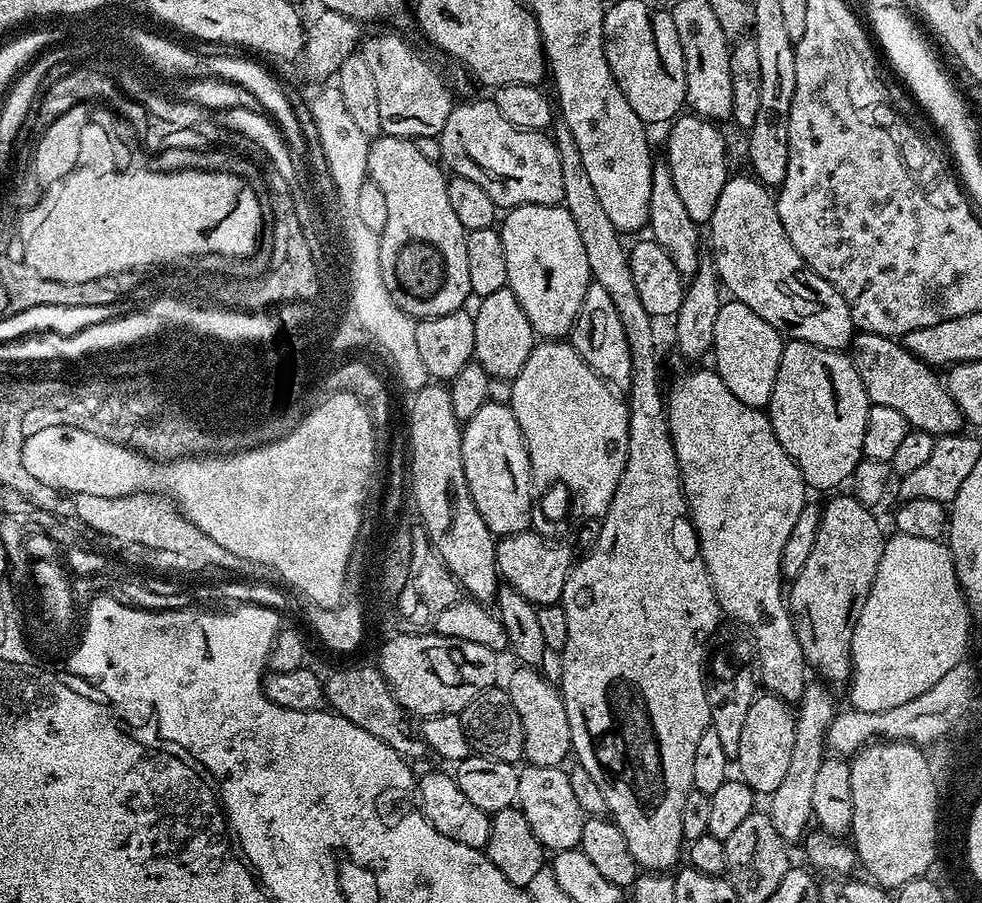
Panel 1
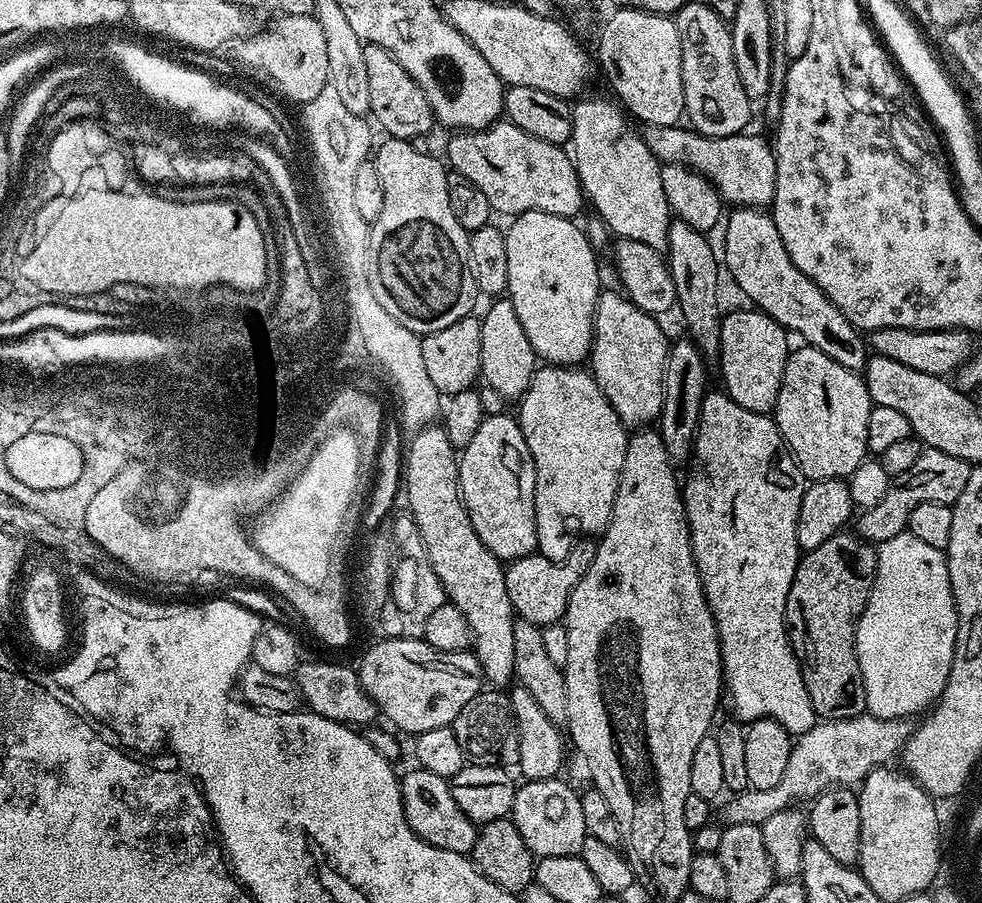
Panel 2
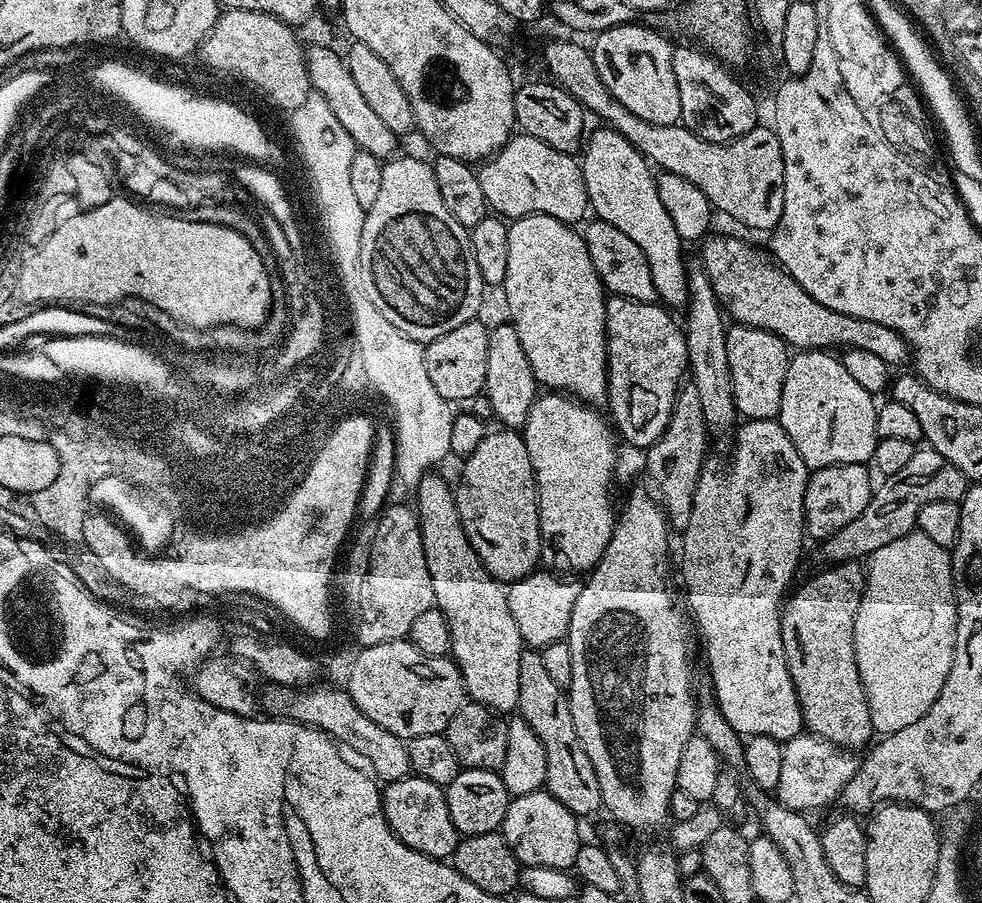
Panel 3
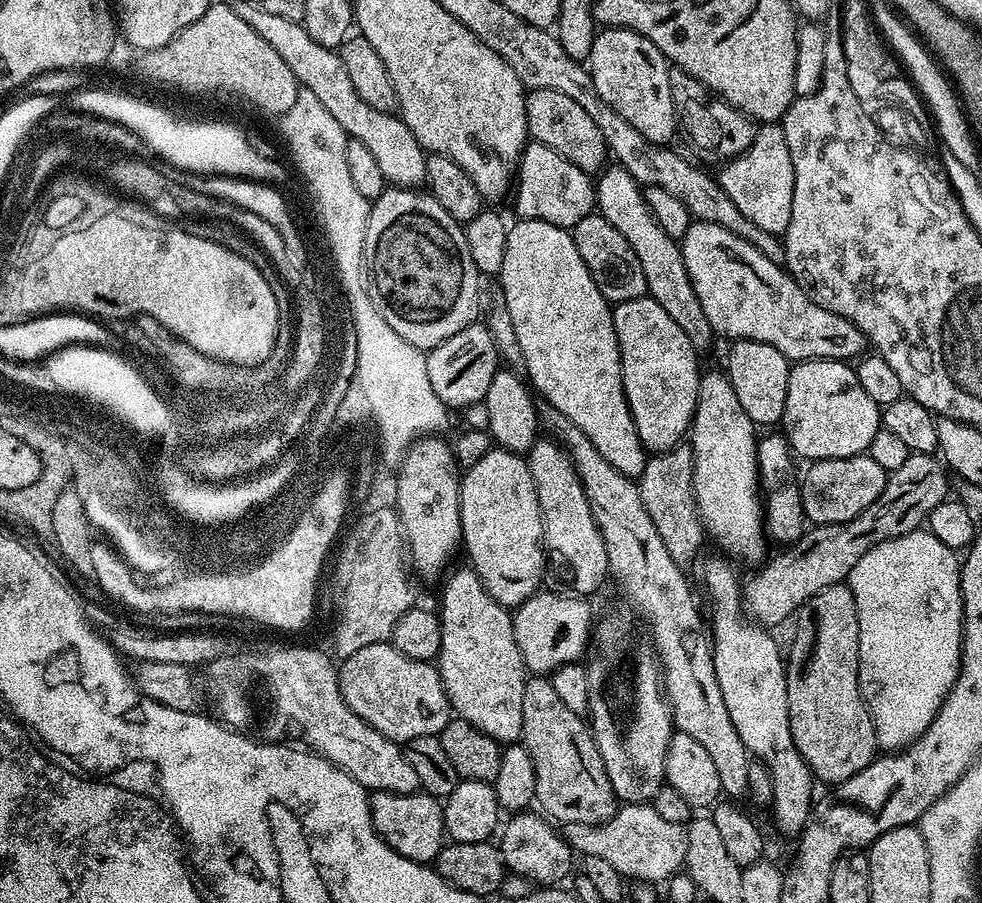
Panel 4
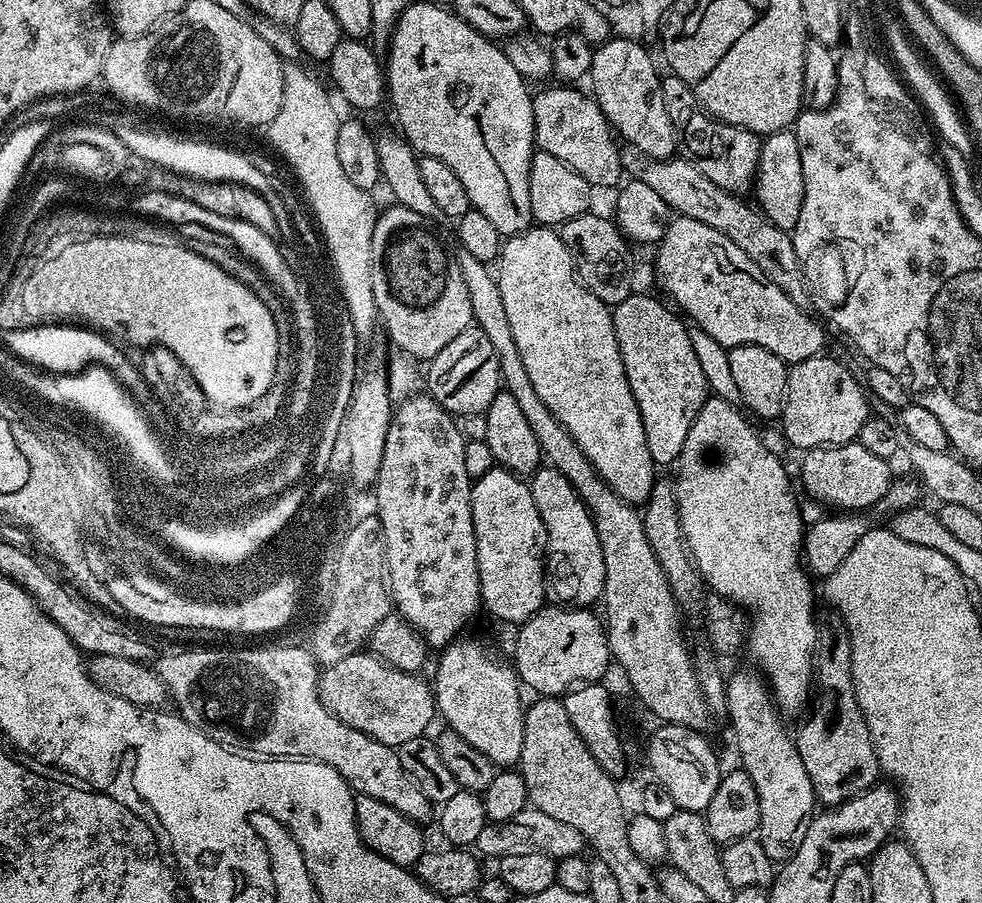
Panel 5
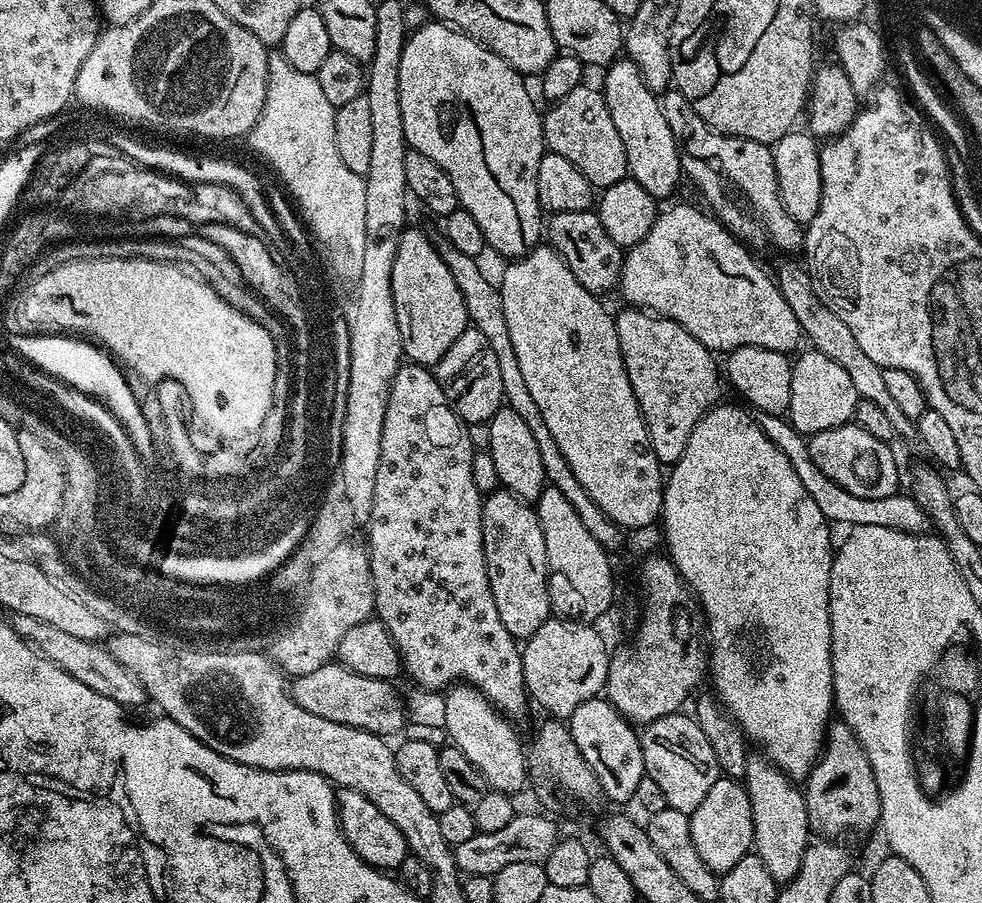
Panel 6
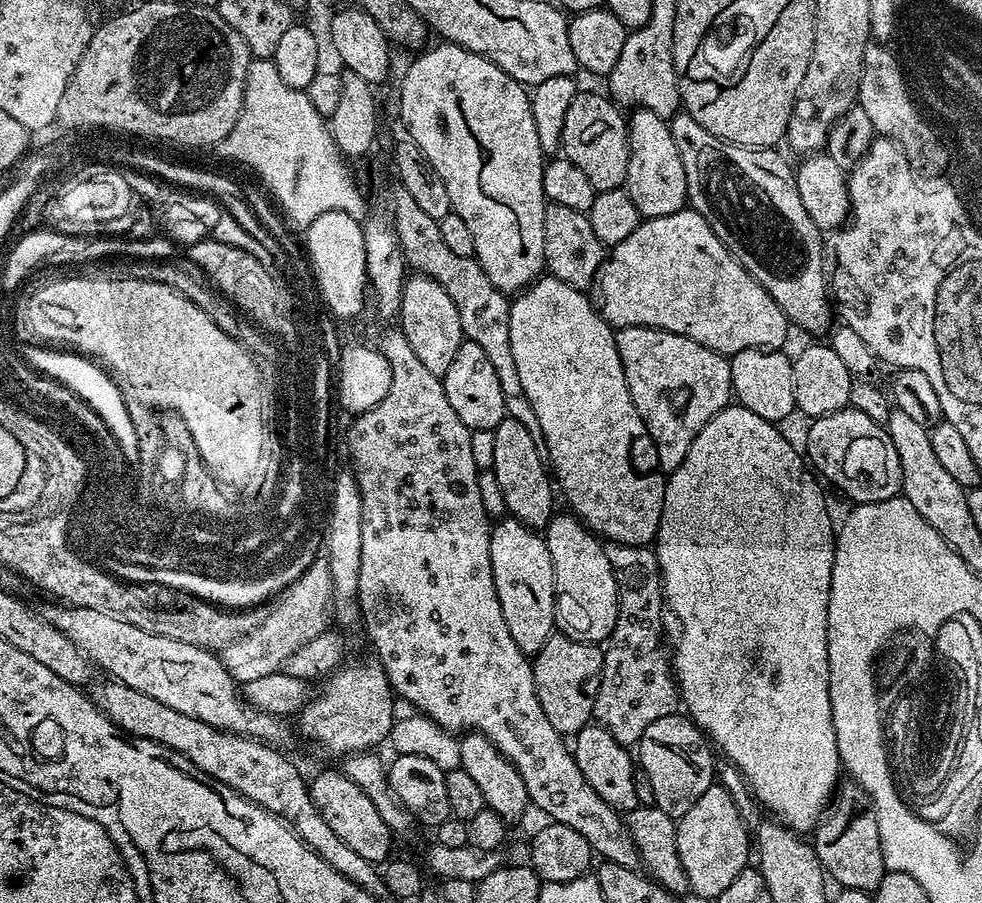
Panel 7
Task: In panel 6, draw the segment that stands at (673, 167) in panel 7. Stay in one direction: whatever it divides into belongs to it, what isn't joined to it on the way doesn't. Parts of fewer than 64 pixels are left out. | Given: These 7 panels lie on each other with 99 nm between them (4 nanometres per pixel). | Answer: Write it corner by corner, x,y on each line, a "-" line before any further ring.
617,58
607,65
604,74
604,101
610,110
610,118
614,118
614,127
618,129
618,134
622,134
622,146
626,146
628,176
654,197
670,195
682,181
680,145
660,105
661,97
646,86
638,66
634,66
632,60

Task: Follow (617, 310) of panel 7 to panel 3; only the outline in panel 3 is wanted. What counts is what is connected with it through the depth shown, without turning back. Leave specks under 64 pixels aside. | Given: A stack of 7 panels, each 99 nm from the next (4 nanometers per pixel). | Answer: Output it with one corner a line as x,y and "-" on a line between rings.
712,234
703,241
702,247
704,247
702,267
710,278
710,286
714,290
716,301
735,323
766,330
782,338
792,350
847,350
850,348
867,350
869,354
878,354
878,358
882,358
882,362
886,362
889,366
896,366
903,360
909,359
908,344
898,333
890,330
890,326
882,326
882,322
866,322
866,318
854,318
850,314
830,310
822,306
822,302
814,302
814,298
810,298
810,294
806,294
806,290
802,290
802,286
798,286
798,282
794,282
794,278
788,272
773,263
765,253
764,257
758,249
751,248
746,241
739,240
736,236

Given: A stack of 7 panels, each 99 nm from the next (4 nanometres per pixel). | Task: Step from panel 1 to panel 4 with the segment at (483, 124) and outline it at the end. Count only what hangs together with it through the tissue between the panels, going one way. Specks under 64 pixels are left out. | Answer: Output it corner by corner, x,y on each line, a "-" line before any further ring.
529,142
514,177
514,197
516,196
516,216
522,220
541,220
559,228
571,230
582,218
593,215
596,206
596,185
589,173
578,170
574,162
566,162
562,154

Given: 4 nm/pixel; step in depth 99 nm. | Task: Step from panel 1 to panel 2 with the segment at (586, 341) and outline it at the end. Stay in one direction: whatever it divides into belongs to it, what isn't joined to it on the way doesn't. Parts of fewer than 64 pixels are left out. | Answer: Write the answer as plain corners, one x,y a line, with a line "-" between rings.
620,290
601,291
596,309
594,310
594,322
592,323
592,351
590,353
590,375
596,380
598,390
614,406
618,418
629,430
640,430
657,419
662,410
664,401
664,387
662,386
662,370
666,366
666,354
670,337
664,333
661,321
652,316
646,310
634,306
634,302
628,299

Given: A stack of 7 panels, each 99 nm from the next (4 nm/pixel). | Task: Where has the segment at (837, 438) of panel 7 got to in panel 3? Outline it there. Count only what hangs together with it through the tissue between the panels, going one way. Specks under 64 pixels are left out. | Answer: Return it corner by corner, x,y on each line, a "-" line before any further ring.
835,464
815,469
809,475
804,495
805,533
811,539
813,536
816,542
822,542
838,534
842,526
850,526
850,522
854,522
854,518
858,518
858,514
862,514
870,502
874,491
871,475
873,473
862,464

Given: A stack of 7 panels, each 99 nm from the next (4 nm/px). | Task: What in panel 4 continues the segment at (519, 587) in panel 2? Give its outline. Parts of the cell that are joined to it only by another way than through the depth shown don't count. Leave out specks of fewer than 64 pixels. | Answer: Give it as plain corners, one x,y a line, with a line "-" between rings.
551,590
534,593
515,609
512,625
525,669
532,674
551,674
562,665
577,663
587,653
594,615
587,599

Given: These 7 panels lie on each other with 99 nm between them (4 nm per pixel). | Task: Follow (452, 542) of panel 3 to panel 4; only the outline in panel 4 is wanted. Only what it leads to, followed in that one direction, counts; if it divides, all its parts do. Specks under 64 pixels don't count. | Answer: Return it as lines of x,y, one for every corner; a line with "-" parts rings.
453,567
442,580
444,589
440,592
438,607
442,626
438,671
442,686
448,695
451,711
459,719
470,722
470,726
478,726
482,734
490,734
490,738
494,738
501,746
515,744
522,737
522,690
526,669
518,650
518,642
514,638
513,613
490,598
473,568
463,567

